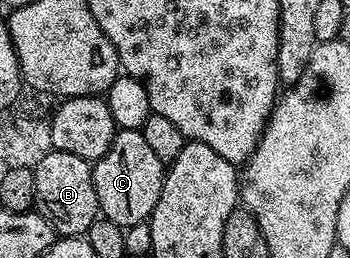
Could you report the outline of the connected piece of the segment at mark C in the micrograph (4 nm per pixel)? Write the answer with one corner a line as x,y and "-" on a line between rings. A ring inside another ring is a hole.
118,130
111,141
111,149
92,164
95,197
100,214
127,228
146,222
159,201
159,193
165,184
166,164
143,141
140,131

